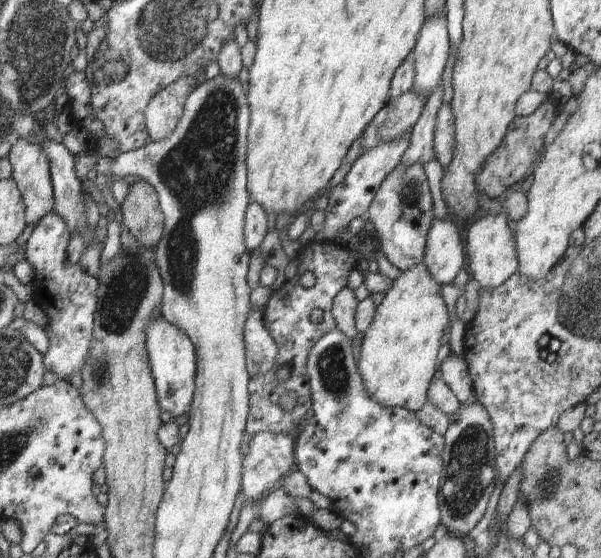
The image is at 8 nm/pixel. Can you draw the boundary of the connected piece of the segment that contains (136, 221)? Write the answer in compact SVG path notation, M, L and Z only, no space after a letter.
M139 177L129 190L126 197L122 198L122 224L138 244L144 248L155 248L163 236L164 225L156 190Z

